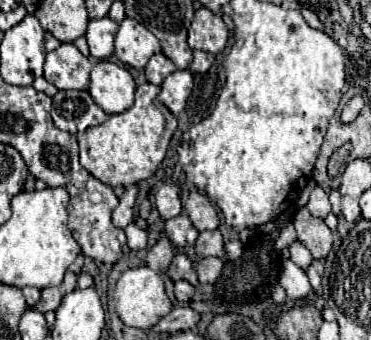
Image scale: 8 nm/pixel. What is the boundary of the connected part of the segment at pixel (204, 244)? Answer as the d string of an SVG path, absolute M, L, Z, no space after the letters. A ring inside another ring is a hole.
M201 231L199 239L195 243L195 251L201 257L219 257L219 259L227 259L225 255L225 243L221 237L221 231Z

